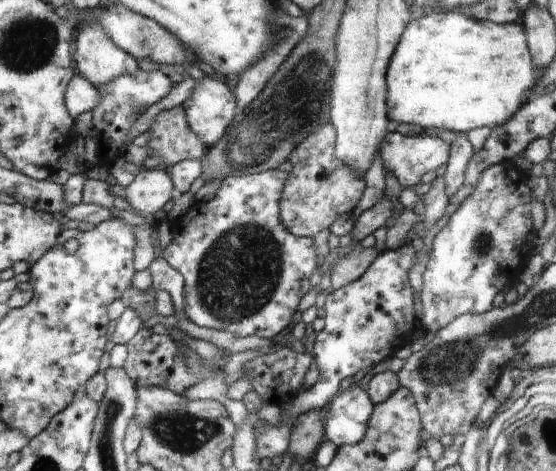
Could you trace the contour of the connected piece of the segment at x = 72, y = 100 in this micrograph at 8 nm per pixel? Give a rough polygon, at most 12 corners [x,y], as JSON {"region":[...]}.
{"region":[[75,75],[64,95],[70,118],[92,111],[97,88]]}

